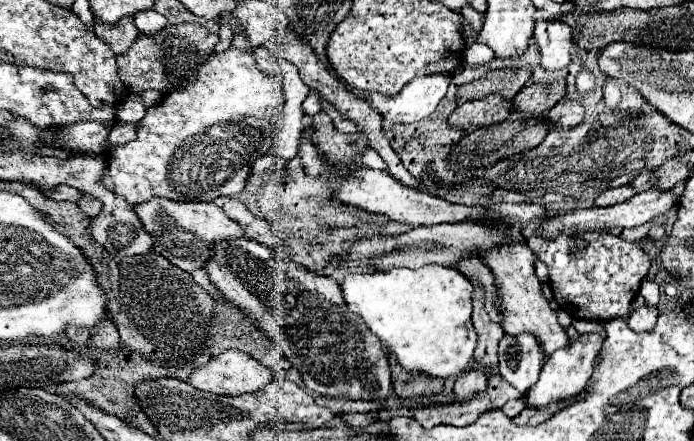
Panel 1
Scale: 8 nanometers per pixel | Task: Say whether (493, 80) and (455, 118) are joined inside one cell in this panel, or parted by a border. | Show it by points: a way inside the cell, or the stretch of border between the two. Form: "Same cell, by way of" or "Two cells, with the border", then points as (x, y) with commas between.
Two cells, with the border (459, 102), (465, 103), (474, 99), (482, 99), (482, 97), (487, 97), (492, 93), (499, 93), (504, 99), (513, 100)

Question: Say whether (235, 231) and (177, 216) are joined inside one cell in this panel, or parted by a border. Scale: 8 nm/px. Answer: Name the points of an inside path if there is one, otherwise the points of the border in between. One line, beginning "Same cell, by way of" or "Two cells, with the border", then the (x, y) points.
Same cell, by way of (206, 226)

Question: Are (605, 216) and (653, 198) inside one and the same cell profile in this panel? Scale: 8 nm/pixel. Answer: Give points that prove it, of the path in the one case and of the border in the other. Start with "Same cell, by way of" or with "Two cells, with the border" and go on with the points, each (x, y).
Same cell, by way of (635, 203)

